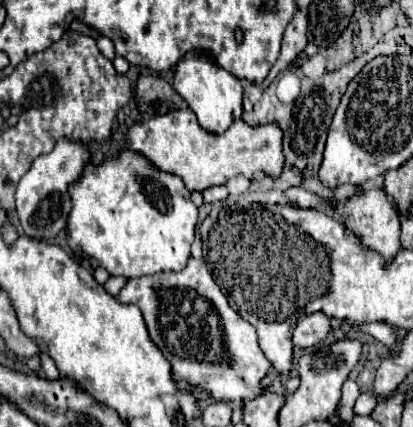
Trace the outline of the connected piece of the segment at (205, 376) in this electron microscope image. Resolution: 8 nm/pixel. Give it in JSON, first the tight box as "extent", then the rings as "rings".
{"extent":[117,257,271,403],"rings":[[[189,257],[187,267],[179,273],[127,279],[117,301],[133,303],[141,309],[149,337],[169,361],[175,381],[187,381],[217,401],[245,403],[263,393],[259,381],[267,375],[271,363],[259,349],[255,327],[229,307],[203,259]]]}

